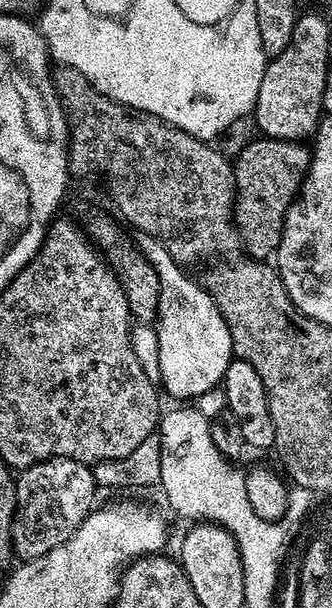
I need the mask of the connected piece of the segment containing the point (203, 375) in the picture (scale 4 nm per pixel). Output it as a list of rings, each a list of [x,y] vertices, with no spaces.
[[[140,231],[136,235],[136,249],[159,275],[156,319],[161,375],[159,384],[176,399],[197,399],[202,393],[221,384],[234,359],[231,332],[214,297],[199,280],[193,280],[182,271],[183,266],[175,259],[167,242],[151,233]]]

